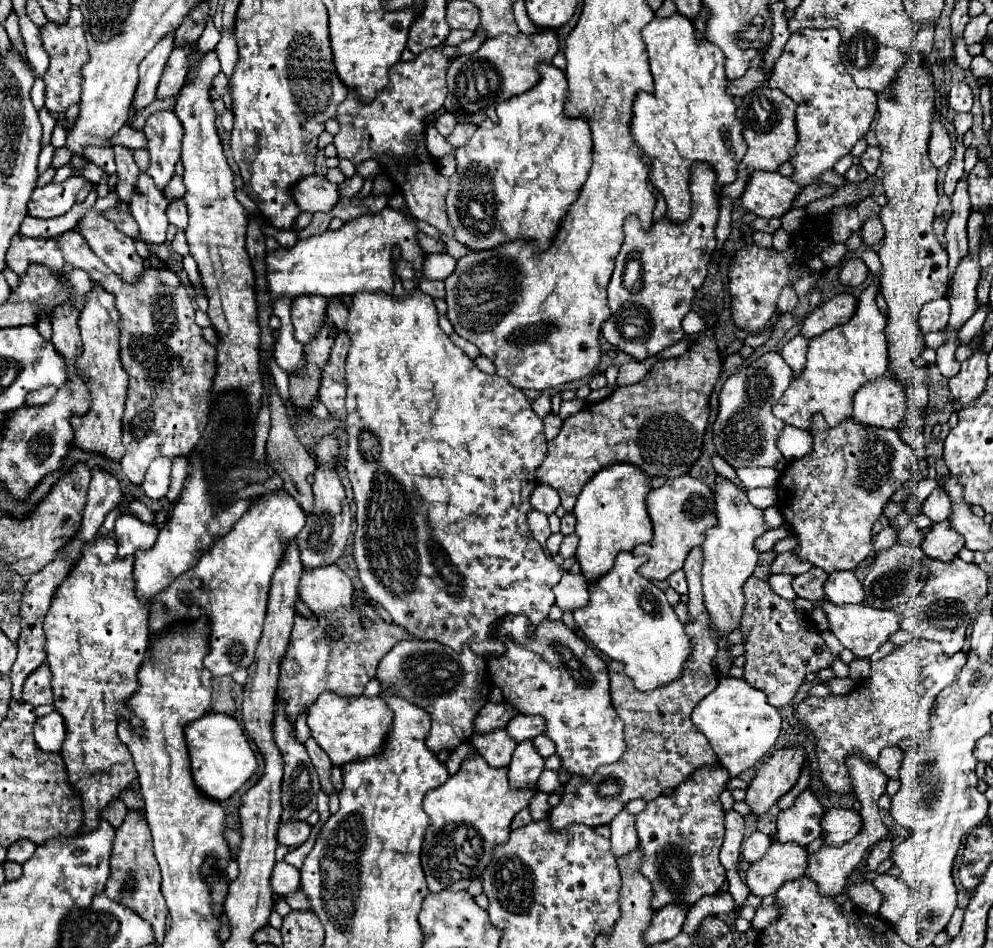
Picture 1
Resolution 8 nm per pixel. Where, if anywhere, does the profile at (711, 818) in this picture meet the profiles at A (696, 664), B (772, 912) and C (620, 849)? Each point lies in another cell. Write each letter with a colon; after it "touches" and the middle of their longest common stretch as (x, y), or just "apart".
A: touches (690, 779)
B: apart
C: touches (636, 832)

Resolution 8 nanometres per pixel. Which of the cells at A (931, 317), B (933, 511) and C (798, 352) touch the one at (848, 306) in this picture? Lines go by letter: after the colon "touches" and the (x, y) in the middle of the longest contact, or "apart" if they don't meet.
A: apart
B: apart
C: touches (804, 335)

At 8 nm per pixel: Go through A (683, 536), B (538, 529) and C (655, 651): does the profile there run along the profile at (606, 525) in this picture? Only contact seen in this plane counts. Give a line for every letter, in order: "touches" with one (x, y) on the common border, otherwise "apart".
A: touches (649, 520)
B: apart
C: touches (610, 568)

